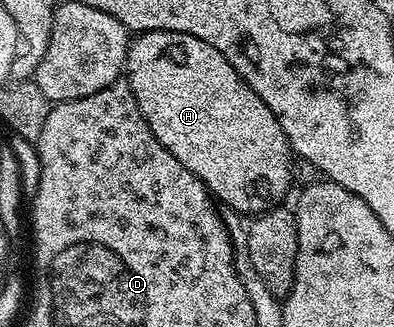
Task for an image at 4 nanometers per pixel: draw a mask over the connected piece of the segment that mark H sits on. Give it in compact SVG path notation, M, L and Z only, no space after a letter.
M144 31L135 39L138 40L135 43L133 40L129 44L126 53L124 78L129 83L132 93L136 97L136 105L140 105L140 113L148 121L156 141L160 141L160 145L164 145L164 149L168 149L168 153L172 153L172 157L176 157L176 161L180 161L180 165L184 165L184 169L188 169L188 173L196 176L223 208L225 208L224 206L231 207L232 210L239 211L242 215L257 217L262 212L279 206L285 200L282 198L285 197L286 190L292 187L290 173L292 152L284 129L280 129L280 121L276 117L276 113L272 113L272 109L268 109L268 105L264 105L264 101L260 101L260 97L256 97L256 93L252 93L250 86L240 77L240 73L236 73L236 69L232 69L232 65L228 65L224 53L212 49L212 45L208 45L208 41L200 41L200 37L192 37L188 33L176 33L175 31Z

